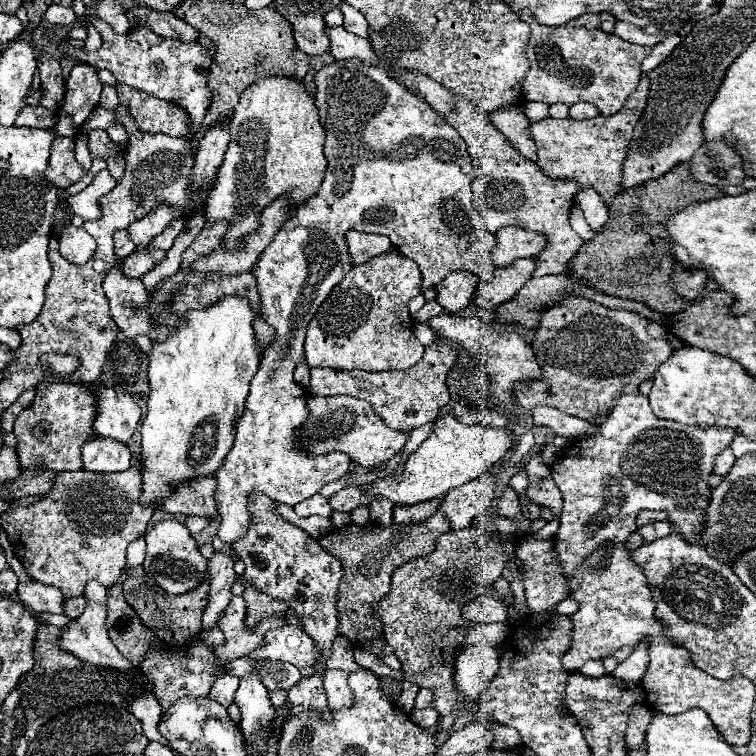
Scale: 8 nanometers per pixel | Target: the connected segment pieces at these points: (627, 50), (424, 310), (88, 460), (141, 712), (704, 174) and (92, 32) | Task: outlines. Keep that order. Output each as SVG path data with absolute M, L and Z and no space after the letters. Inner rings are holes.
M520 14L530 24L530 40L526 46L530 70L526 74L522 96L544 104L562 102L574 106L576 102L594 104L602 116L616 114L626 98L636 90L640 80L640 64L650 54L650 46L638 46L618 38L616 34L602 34L600 18L584 14L562 26L538 26L530 14Z
M430 300L430 302L426 302L426 304L416 312L414 320L416 320L416 322L428 322L430 318L440 316L440 314L446 314L446 310L444 310L436 300Z
M116 440L82 444L84 470L90 472L112 473L127 470L130 467L131 457L129 448Z
M144 690L140 694L134 694L134 698L130 700L128 706L132 708L132 714L142 722L144 736L152 742L160 742L162 746L170 748L170 742L166 742L166 738L158 730L158 722L162 720L162 708L160 708L156 696L150 690Z
M704 142L690 162L690 172L696 182L704 182L712 186L728 186L728 184L738 186L746 178L738 152L730 150L724 142Z
M87 22L88 25L88 37L84 41L84 51L89 52L89 51L95 51L99 49L102 45L102 39L100 37L99 32L97 29L91 25L90 23Z

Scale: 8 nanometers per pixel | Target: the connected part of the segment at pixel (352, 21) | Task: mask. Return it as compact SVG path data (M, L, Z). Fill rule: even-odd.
M346 2L340 4L340 10L342 10L342 14L344 14L344 28L346 28L348 32L356 34L356 36L368 38L368 24L366 24L364 16L362 16L356 8L348 6Z

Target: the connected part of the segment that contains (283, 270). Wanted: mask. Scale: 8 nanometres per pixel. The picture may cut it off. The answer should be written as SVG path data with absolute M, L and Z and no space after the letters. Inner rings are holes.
M358 60L332 62L318 70L316 106L320 110L320 122L326 130L324 154L328 158L328 168L324 182L320 190L304 202L304 206L298 206L294 216L290 216L290 222L282 226L282 230L274 236L274 242L270 242L270 246L262 252L256 270L252 270L258 282L262 320L276 332L270 346L262 354L256 376L250 382L244 414L236 420L236 442L222 466L212 474L216 478L214 502L218 514L222 516L218 538L224 542L236 542L246 534L252 522L248 512L248 496L252 492L260 492L272 500L294 506L294 512L300 518L332 516L328 500L316 492L324 484L344 476L352 460L344 452L312 456L302 448L298 430L308 420L308 394L294 382L294 368L304 360L304 338L312 316L328 298L332 288L346 276L346 230L356 228L358 232L388 236L404 256L418 264L426 288L436 286L452 270L474 272L480 282L488 282L494 274L490 250L494 248L496 238L492 232L488 234L488 230L478 230L474 226L474 216L478 216L472 206L472 182L476 178L476 168L466 150L466 142L456 128L444 122L444 118L430 104L426 104L426 100L392 80L382 68L366 66Z

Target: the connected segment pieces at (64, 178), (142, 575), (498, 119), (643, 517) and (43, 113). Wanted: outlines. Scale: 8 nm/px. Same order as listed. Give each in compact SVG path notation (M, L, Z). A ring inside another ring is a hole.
M58 136L52 146L46 178L60 188L68 188L74 182L78 182L82 174L84 174L84 168L76 162L76 156L74 156L74 140Z
M134 566L126 572L126 582L122 584L126 602L134 608L134 612L140 616L140 620L162 640L168 644L184 644L194 634L198 634L202 628L202 610L206 608L206 594L208 594L208 582L200 582L194 590L184 592L180 596L166 594L160 586L156 586L154 580L144 572L142 566Z
M504 106L492 112L492 122L498 130L520 150L522 156L536 160L536 148L530 132L530 120L526 118L522 106Z
M646 510L646 512L640 512L636 516L636 526L640 528L644 524L650 524L650 522L656 522L656 520L666 520L666 518L668 518L666 512L650 512L650 510Z
M24 106L18 112L16 126L30 126L30 128L52 128L56 124L56 114L44 106Z

